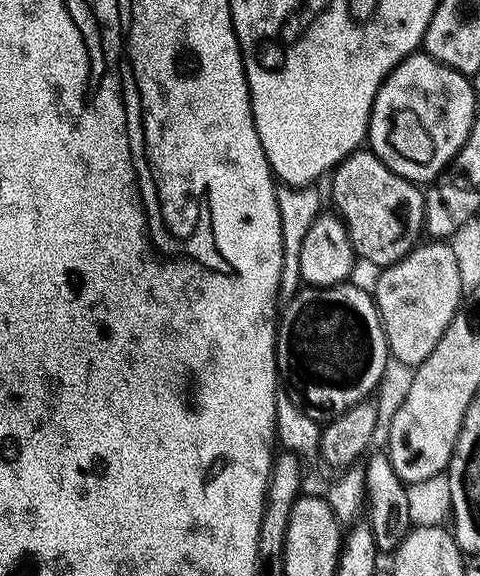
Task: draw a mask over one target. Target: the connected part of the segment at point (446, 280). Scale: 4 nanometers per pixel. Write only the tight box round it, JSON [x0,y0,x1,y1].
[372,243,464,367]

